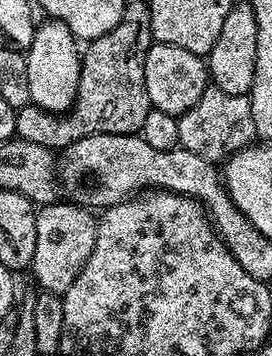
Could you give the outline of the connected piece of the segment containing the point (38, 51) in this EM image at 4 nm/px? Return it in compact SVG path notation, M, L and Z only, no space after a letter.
M44 19L36 27L31 47L26 49L27 69L29 70L29 94L31 103L38 108L60 114L67 111L75 101L79 85L79 65L81 44L75 35L60 20Z

